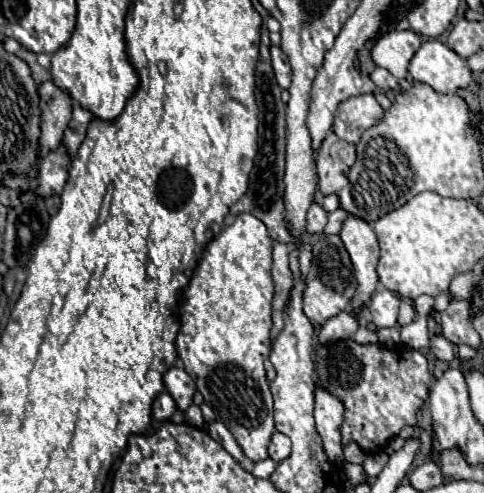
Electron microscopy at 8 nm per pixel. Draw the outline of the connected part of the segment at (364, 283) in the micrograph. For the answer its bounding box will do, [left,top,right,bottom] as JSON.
[339,214,379,310]

